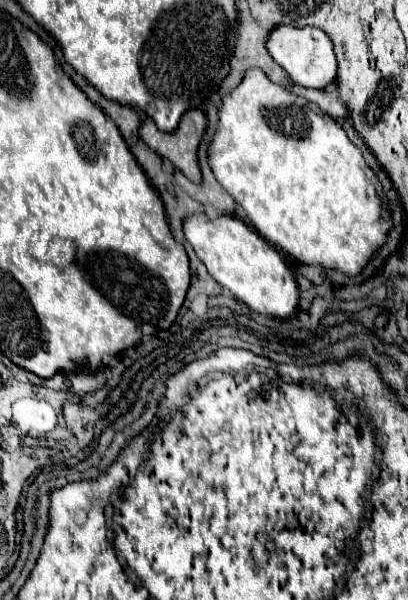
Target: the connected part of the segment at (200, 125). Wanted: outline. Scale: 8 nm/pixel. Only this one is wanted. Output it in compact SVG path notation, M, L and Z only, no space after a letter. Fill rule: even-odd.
M192 109L184 113L176 133L160 131L152 119L146 119L140 127L142 141L168 159L178 171L182 171L190 181L202 183L202 171L198 165L198 145L206 131L206 115L202 109Z

